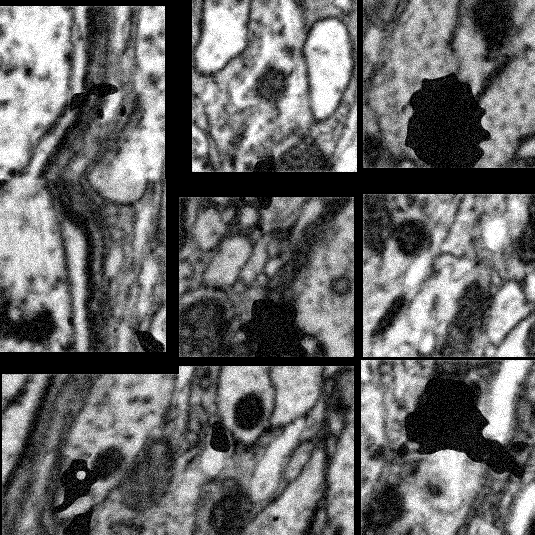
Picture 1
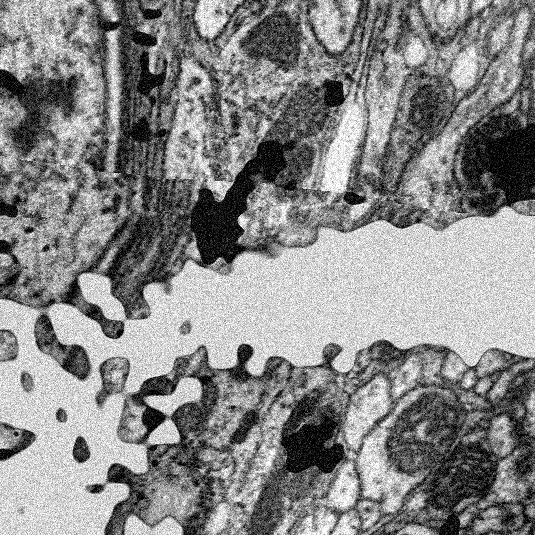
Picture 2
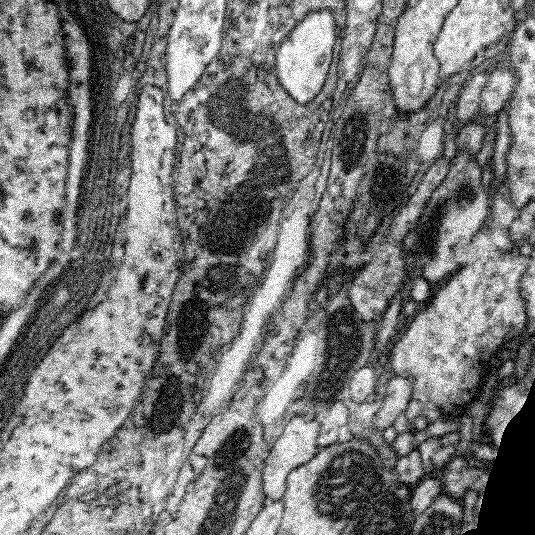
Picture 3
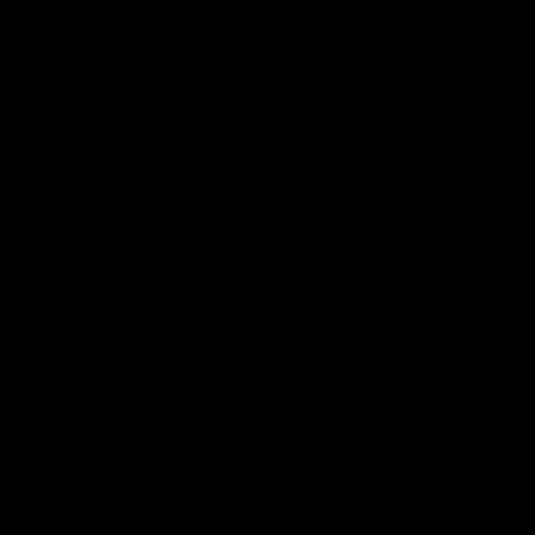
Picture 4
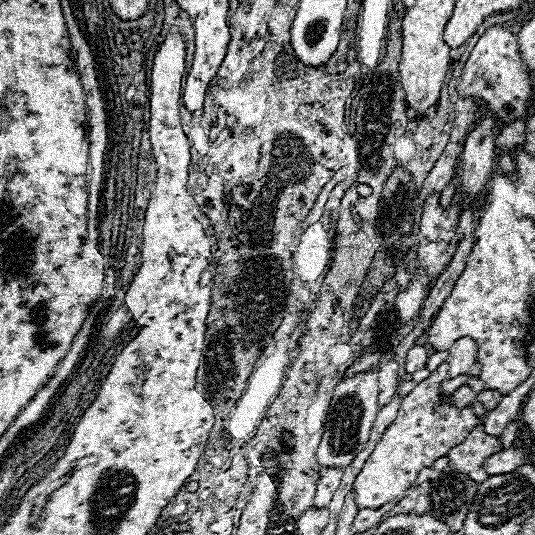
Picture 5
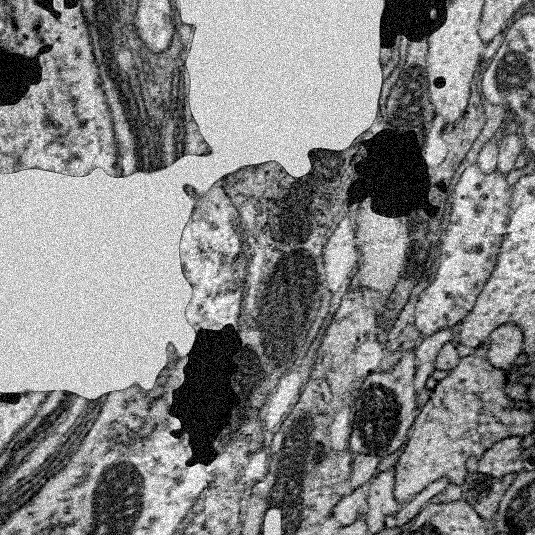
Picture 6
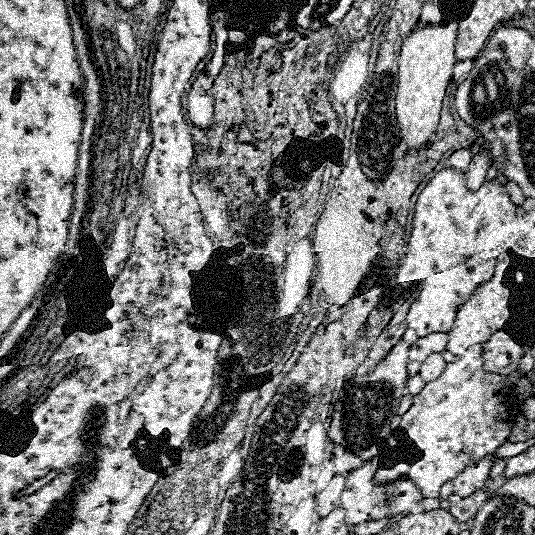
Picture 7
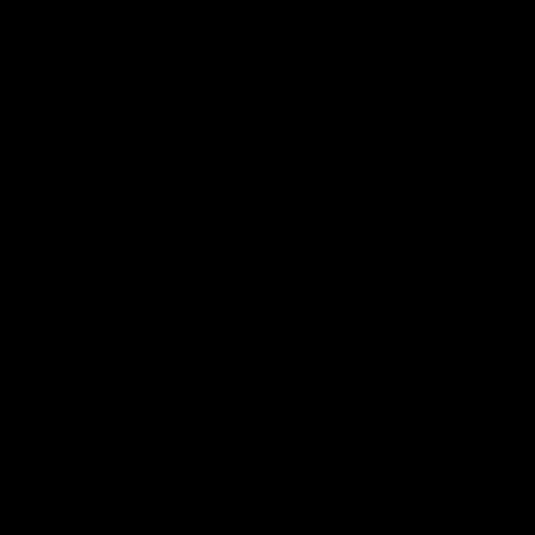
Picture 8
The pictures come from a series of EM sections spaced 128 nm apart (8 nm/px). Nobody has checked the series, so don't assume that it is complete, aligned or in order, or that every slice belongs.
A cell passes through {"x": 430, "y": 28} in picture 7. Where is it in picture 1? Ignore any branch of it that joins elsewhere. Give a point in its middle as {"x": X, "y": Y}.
{"x": 246, "y": 398}

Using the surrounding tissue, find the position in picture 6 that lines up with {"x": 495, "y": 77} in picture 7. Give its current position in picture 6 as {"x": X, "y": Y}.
{"x": 522, "y": 56}

